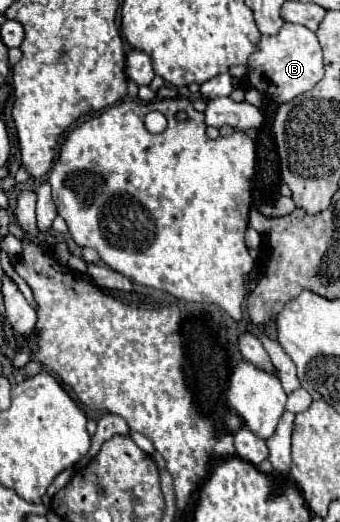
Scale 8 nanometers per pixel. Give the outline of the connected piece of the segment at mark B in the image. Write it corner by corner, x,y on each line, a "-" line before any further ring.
284,23
276,35
262,35
260,43
256,45
256,51
248,57
246,67
248,67
248,75
244,79
246,89
260,91
262,77
268,83
266,95
278,105
288,103
296,95
310,91
324,77
322,49
318,45
316,33
296,23

